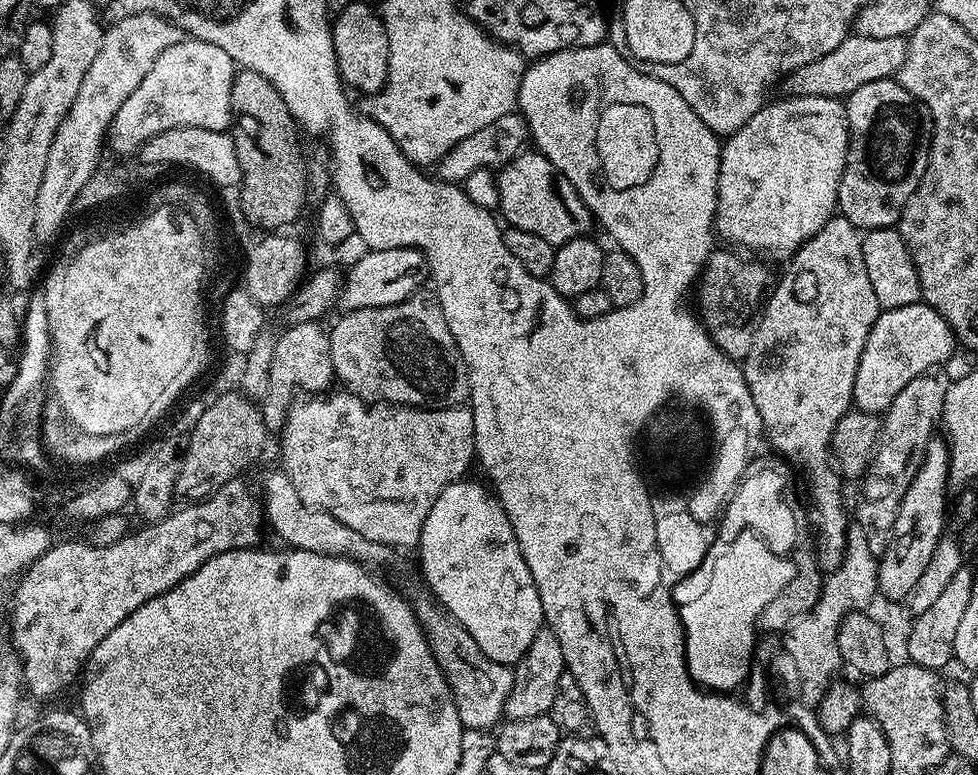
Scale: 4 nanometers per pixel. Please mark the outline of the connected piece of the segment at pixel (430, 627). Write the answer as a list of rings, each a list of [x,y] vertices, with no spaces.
[[[425,594],[414,600],[414,609],[429,648],[452,692],[463,727],[495,729],[501,723],[508,695],[512,693],[516,681],[515,671],[507,664],[491,660],[478,646],[478,642],[474,642],[470,633],[431,595]]]

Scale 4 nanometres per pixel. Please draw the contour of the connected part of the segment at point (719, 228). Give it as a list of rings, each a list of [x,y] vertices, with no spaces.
[[[788,96],[783,99],[773,99],[765,104],[746,126],[723,141],[714,232],[719,239],[721,236],[737,244],[732,245],[737,249],[752,254],[768,252],[769,261],[788,262],[837,211],[838,186],[848,153],[848,115],[844,113],[843,103],[835,96]]]

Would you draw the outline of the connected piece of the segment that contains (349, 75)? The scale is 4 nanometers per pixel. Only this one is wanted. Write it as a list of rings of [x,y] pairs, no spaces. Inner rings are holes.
[[[349,2],[331,21],[334,54],[340,70],[340,79],[349,89],[357,88],[363,94],[375,94],[388,81],[390,42],[381,13],[368,4]]]

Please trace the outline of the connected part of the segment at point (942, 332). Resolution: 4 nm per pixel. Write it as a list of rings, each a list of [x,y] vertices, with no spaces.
[[[926,303],[881,311],[866,338],[866,346],[862,346],[862,358],[858,358],[858,374],[854,374],[852,391],[853,405],[862,412],[887,412],[890,402],[894,402],[906,382],[931,373],[935,364],[950,359],[952,347],[955,349],[957,344],[946,318]]]

